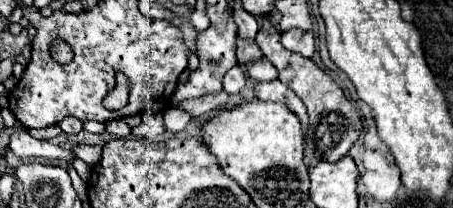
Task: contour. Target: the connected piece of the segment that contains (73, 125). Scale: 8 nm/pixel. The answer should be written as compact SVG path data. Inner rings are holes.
M66 117L59 123L60 128L66 134L78 134L83 129L83 123L75 117Z

